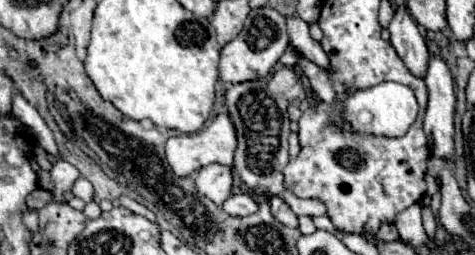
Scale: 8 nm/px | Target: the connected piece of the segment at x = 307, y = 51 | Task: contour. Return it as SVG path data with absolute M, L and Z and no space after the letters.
M287 16L287 32L289 32L289 44L301 52L305 58L311 58L315 64L327 68L327 54L321 50L321 44L315 42L309 34L309 22L295 18L295 16Z

